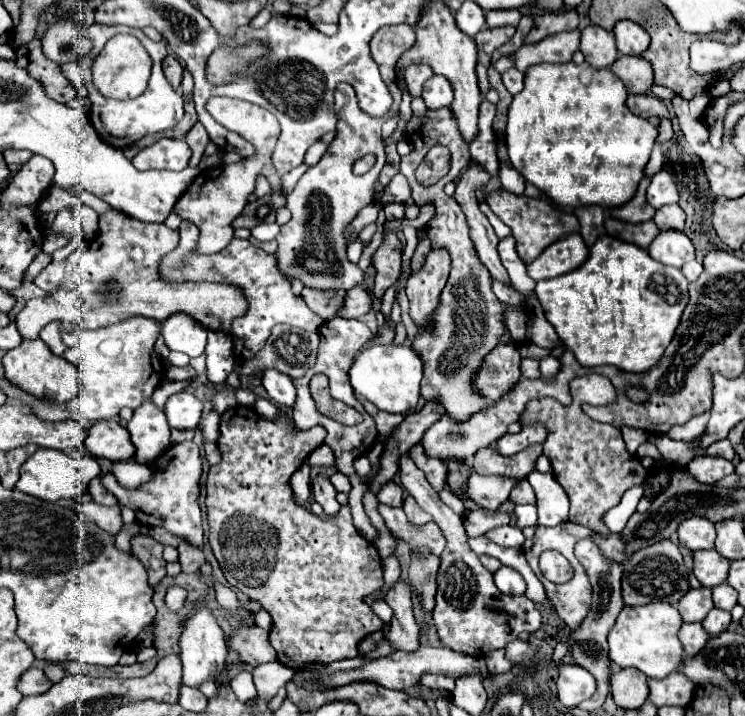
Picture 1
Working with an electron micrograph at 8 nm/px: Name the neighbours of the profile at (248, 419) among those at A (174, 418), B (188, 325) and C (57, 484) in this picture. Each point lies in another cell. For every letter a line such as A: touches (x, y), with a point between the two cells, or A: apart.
A: apart
B: apart
C: apart

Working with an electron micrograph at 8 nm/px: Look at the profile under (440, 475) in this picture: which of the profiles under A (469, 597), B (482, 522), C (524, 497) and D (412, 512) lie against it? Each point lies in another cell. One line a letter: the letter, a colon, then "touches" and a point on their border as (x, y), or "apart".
A: touches (422, 473)
B: apart
C: apart
D: apart

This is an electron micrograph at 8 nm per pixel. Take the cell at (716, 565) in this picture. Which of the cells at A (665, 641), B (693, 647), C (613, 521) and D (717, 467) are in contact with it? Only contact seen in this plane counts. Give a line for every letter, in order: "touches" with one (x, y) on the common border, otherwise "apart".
A: apart
B: apart
C: apart
D: apart

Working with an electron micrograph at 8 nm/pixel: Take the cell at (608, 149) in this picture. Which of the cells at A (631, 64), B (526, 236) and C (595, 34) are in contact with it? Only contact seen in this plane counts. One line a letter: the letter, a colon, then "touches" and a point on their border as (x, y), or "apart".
A: touches (619, 80)
B: touches (552, 204)
C: touches (596, 67)

